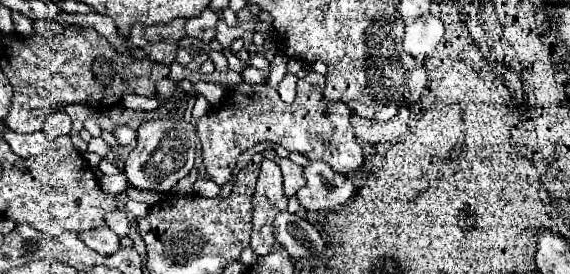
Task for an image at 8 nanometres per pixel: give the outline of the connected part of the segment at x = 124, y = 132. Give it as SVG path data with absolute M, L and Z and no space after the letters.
M117 126L117 128L115 128L115 136L117 136L119 144L121 144L121 146L125 146L125 144L135 142L137 132L135 132L131 126Z

